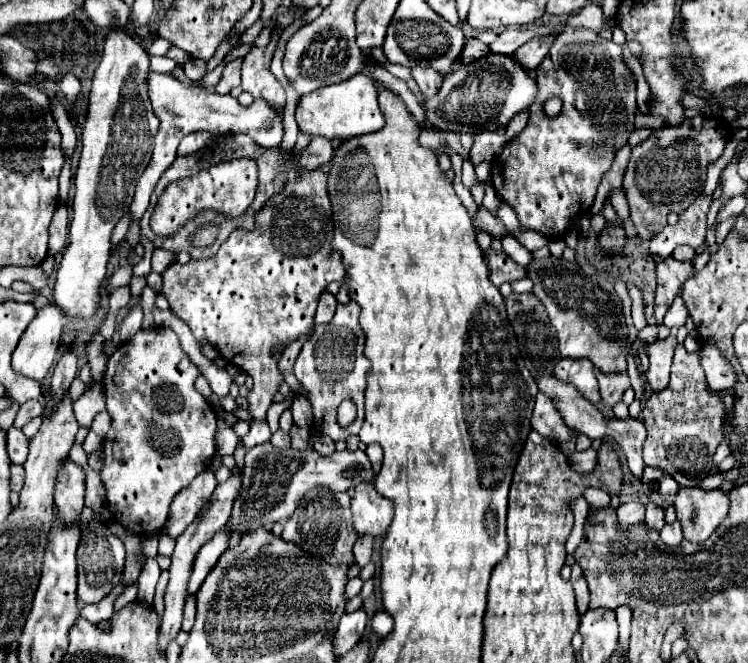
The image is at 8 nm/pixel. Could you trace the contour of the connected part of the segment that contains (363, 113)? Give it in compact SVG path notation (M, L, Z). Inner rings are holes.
M356 73L356 77L350 77L348 81L328 85L328 89L318 89L316 93L304 95L296 109L298 127L306 133L324 135L328 139L334 139L334 137L350 139L350 137L358 137L364 133L380 131L384 125L384 115L378 107L378 95L384 89L388 87L380 83L378 79L366 73Z

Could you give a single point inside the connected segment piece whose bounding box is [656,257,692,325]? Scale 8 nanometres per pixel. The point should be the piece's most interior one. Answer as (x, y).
(671, 274)

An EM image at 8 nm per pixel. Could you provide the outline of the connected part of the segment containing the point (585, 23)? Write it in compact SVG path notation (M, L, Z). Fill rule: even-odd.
M586 5L582 11L578 11L576 15L572 15L568 19L568 25L572 25L572 27L588 27L592 31L600 31L602 21L604 21L602 9L598 5Z

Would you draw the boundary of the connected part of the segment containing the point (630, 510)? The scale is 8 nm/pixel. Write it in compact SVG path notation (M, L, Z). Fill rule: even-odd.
M638 501L622 503L616 509L616 513L618 513L618 521L622 527L632 527L632 525L638 525L644 521L644 505Z

